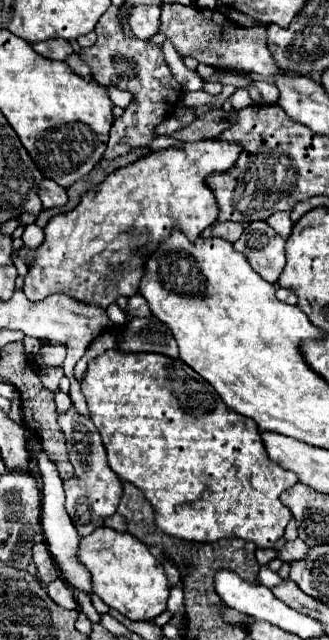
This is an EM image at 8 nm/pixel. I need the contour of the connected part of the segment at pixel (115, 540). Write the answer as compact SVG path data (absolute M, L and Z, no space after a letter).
M96 528L90 536L82 538L78 558L92 574L94 594L98 594L110 608L118 610L122 616L134 622L152 622L166 610L170 586L164 568L148 552L148 548L128 532L120 534L112 528Z

